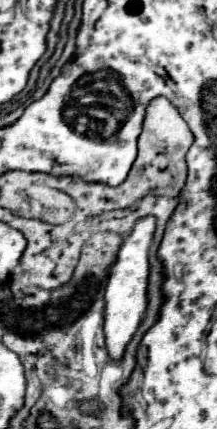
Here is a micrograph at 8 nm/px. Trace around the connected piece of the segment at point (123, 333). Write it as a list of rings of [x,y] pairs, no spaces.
[[[144,217],[136,223],[134,231],[124,239],[116,263],[110,267],[110,279],[106,287],[106,317],[104,317],[104,335],[108,353],[112,359],[120,359],[126,343],[136,333],[140,319],[146,311],[146,281],[148,281],[148,245],[154,235],[154,217]]]

